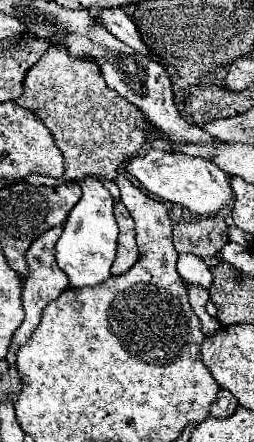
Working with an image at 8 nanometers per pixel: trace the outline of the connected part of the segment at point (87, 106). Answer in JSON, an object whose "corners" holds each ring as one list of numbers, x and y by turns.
{"corners":[[50,47,40,57,40,61,30,69,30,73,26,73,24,93,22,97,16,99,16,103,22,107,30,107,32,113,36,113,44,121,44,125,50,129,56,141,56,147,64,155,66,171,60,179,62,183,82,181,84,177,90,177,90,175,100,175,108,181,114,181,118,175,118,167,124,161,136,157,140,147,146,141,146,129,142,129,142,121,146,117,142,115,142,111,136,111,134,105,126,103,124,97,118,97,112,89,106,87,106,83,102,81,102,73,98,71,98,65,94,65,94,61,70,57,66,49]]}

